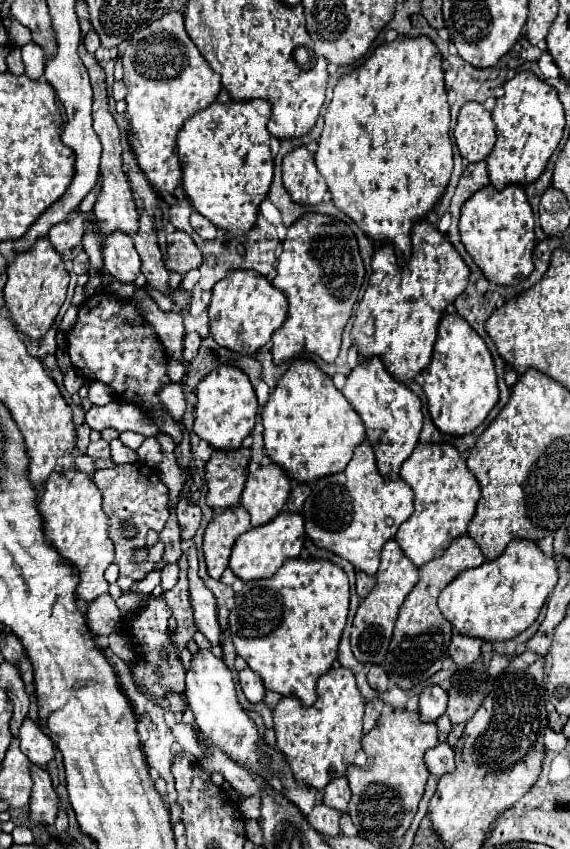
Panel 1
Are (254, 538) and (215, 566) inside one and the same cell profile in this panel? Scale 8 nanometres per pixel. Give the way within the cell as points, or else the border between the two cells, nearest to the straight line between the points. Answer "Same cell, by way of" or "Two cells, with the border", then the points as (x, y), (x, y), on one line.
Two cells, with the border (228, 570), (229, 559), (235, 541), (241, 535), (243, 535), (245, 531), (248, 531), (251, 527)

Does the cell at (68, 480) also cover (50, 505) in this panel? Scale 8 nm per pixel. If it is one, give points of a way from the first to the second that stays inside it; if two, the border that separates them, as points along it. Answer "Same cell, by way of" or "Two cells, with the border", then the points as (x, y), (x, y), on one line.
Same cell, by way of (52, 507)

